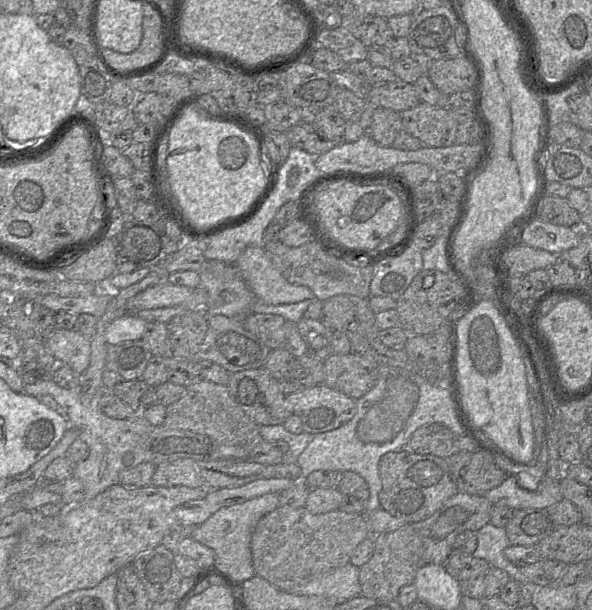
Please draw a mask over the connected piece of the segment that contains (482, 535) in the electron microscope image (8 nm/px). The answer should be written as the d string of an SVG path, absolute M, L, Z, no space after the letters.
M487 523L476 531L475 535L477 547L472 553L473 556L486 560L491 567L506 571L511 580L528 583L520 571L520 566L509 561L504 554L504 550L510 545L505 527Z

